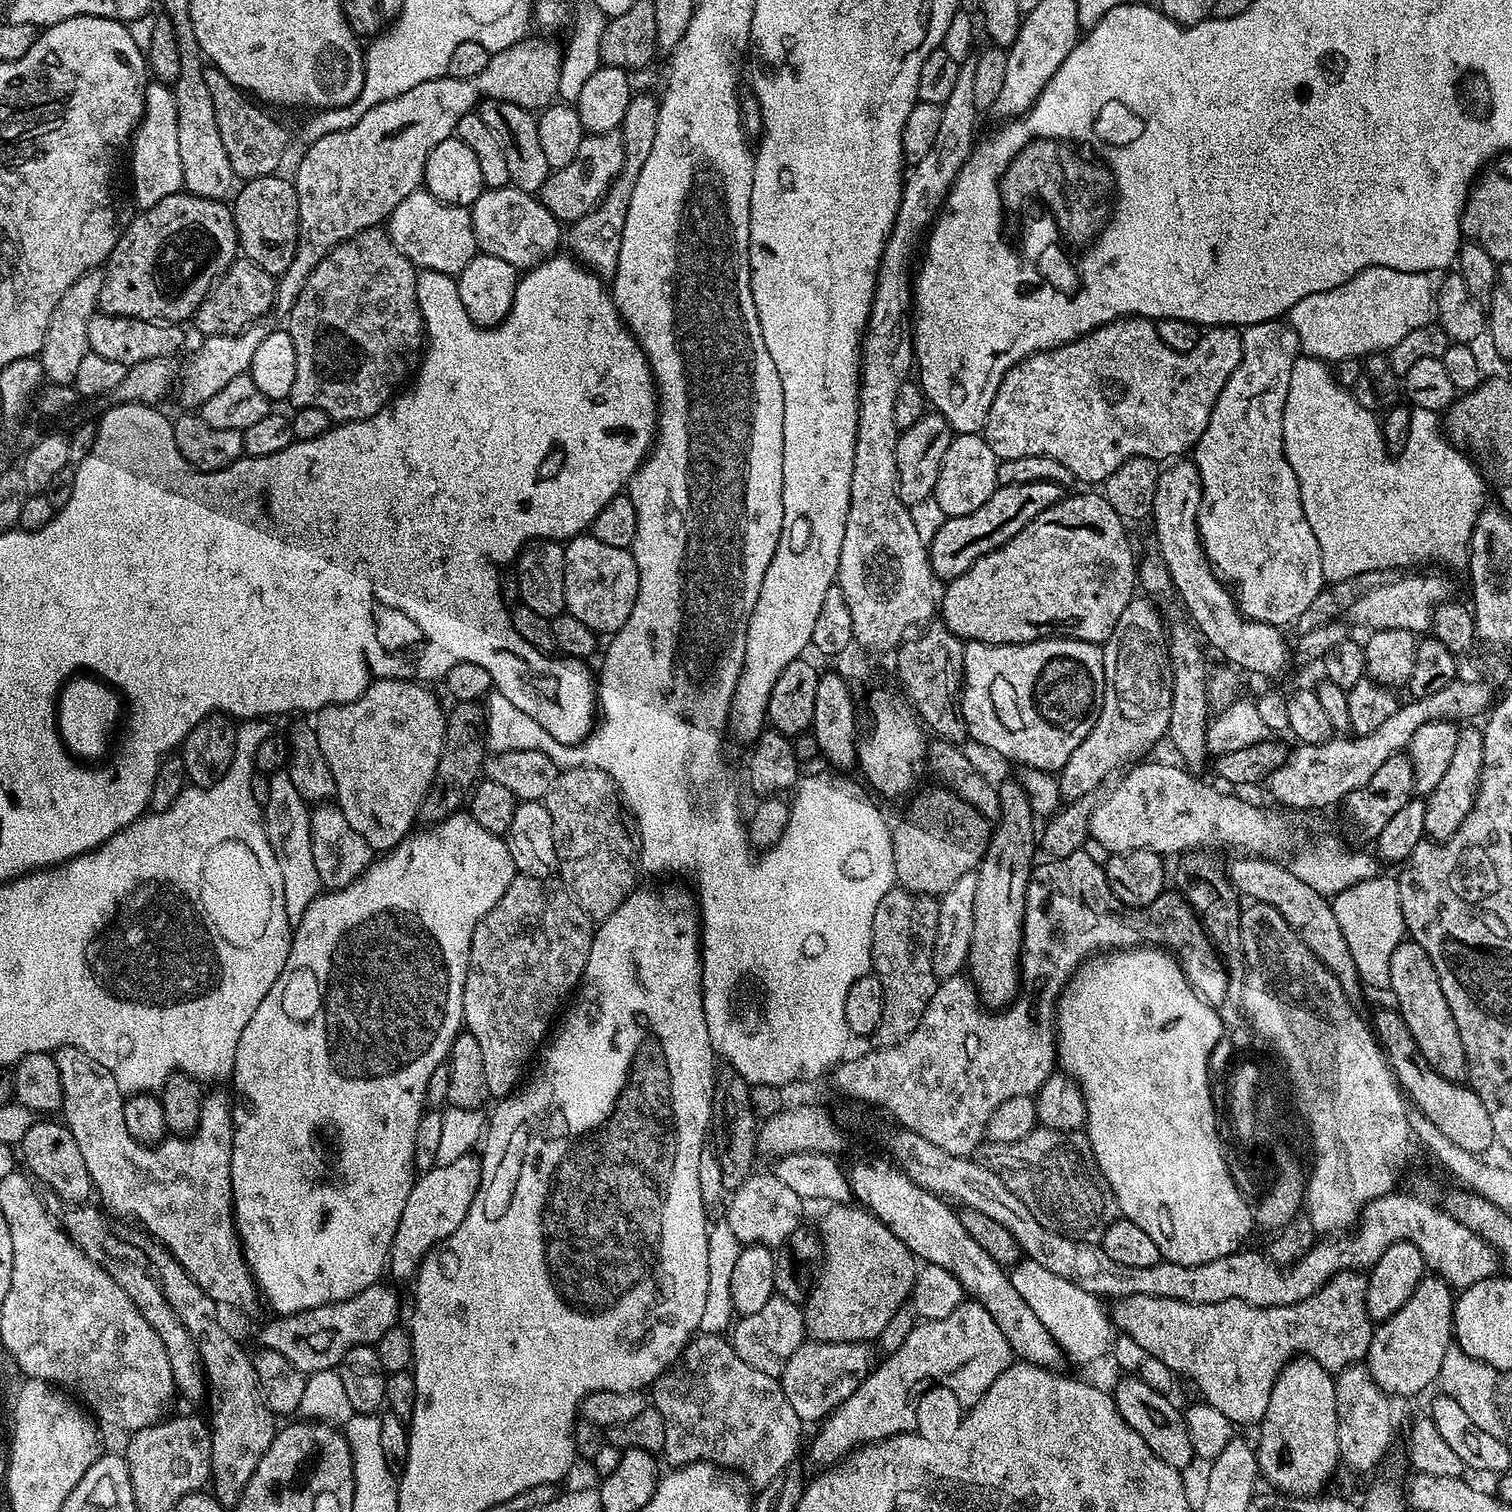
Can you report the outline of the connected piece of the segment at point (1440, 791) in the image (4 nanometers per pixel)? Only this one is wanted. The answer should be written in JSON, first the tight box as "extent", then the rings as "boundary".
{"extent":[1424,727,1484,842],"boundary":[[[1479,727],[1459,729],[1460,737],[1454,746],[1454,756],[1446,774],[1442,774],[1434,790],[1427,793],[1425,806],[1424,836],[1436,842],[1443,842],[1452,837],[1462,826],[1466,814],[1470,814],[1472,804],[1476,801],[1476,789],[1480,787],[1480,775],[1484,769],[1484,734]]]}

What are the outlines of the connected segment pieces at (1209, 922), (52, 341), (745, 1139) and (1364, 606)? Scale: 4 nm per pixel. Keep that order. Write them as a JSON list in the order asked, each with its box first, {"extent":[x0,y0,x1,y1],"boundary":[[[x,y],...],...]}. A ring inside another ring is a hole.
[{"extent":[1182,850,1246,977],"boundary":[[[1196,850],[1187,857],[1188,864],[1198,871],[1204,872],[1204,876],[1192,876],[1185,882],[1182,895],[1195,912],[1204,933],[1212,941],[1213,948],[1224,963],[1225,971],[1231,977],[1243,977],[1246,971],[1244,963],[1244,947],[1242,946],[1242,934],[1240,933],[1240,913],[1242,911],[1241,897],[1232,885],[1225,869],[1216,865],[1216,860],[1204,850]]]},{"extent":[39,270,103,385],"boundary":[[[93,270],[82,274],[82,278],[78,278],[78,282],[74,282],[66,294],[62,294],[58,306],[54,306],[54,314],[50,314],[50,326],[46,330],[46,342],[39,355],[44,379],[49,385],[72,385],[74,382],[74,373],[88,353],[88,327],[90,318],[98,312],[103,281],[103,271]]]},{"extent":[711,1066,758,1190],"boundary":[[[724,1066],[716,1073],[716,1089],[712,1095],[711,1139],[716,1140],[722,1166],[722,1186],[734,1190],[753,1175],[752,1159],[757,1159],[758,1121],[750,1106],[750,1086],[738,1073]]]},{"extent":[1346,576,1449,634],"boundary":[[[1404,576],[1401,580],[1389,579],[1380,588],[1367,592],[1362,598],[1358,598],[1348,607],[1346,616],[1353,625],[1369,624],[1369,629],[1401,628],[1407,632],[1424,634],[1432,627],[1432,615],[1438,604],[1449,599],[1448,584],[1440,576]]]}]

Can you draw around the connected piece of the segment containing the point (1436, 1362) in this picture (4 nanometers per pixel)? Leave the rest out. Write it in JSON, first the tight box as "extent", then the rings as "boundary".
{"extent":[1366,1274,1454,1397],"boundary":[[[1428,1274],[1414,1294],[1410,1294],[1402,1310],[1375,1325],[1366,1367],[1376,1385],[1389,1397],[1416,1396],[1423,1388],[1437,1383],[1442,1370],[1442,1357],[1454,1342],[1453,1311],[1453,1289],[1439,1276]]]}

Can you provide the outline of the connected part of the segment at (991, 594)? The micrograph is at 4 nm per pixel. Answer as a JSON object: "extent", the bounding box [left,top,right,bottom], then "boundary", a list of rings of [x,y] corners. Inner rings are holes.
{"extent":[938,491,1138,645],"boundary":[[[1084,491],[1088,492],[1080,492],[1077,496],[1065,495],[1057,504],[1050,506],[1050,510],[1042,510],[1042,514],[1038,514],[1038,518],[1034,518],[1034,522],[1030,522],[1030,526],[1026,526],[1021,532],[1014,534],[1014,538],[1010,538],[1010,542],[1006,542],[998,550],[978,558],[978,562],[974,562],[974,566],[970,566],[970,570],[966,570],[966,574],[947,581],[945,588],[948,589],[945,592],[943,589],[938,600],[938,616],[955,636],[965,642],[977,640],[983,644],[1029,644],[1049,636],[1069,636],[1072,640],[1103,645],[1104,641],[1110,638],[1114,626],[1118,626],[1118,618],[1122,618],[1122,610],[1126,610],[1126,606],[1137,595],[1138,556],[1137,553],[1132,553],[1132,544],[1128,541],[1127,530],[1124,529],[1127,528],[1125,521],[1121,520],[1120,515],[1114,510],[1114,506],[1110,506],[1108,499],[1099,491]]]}

